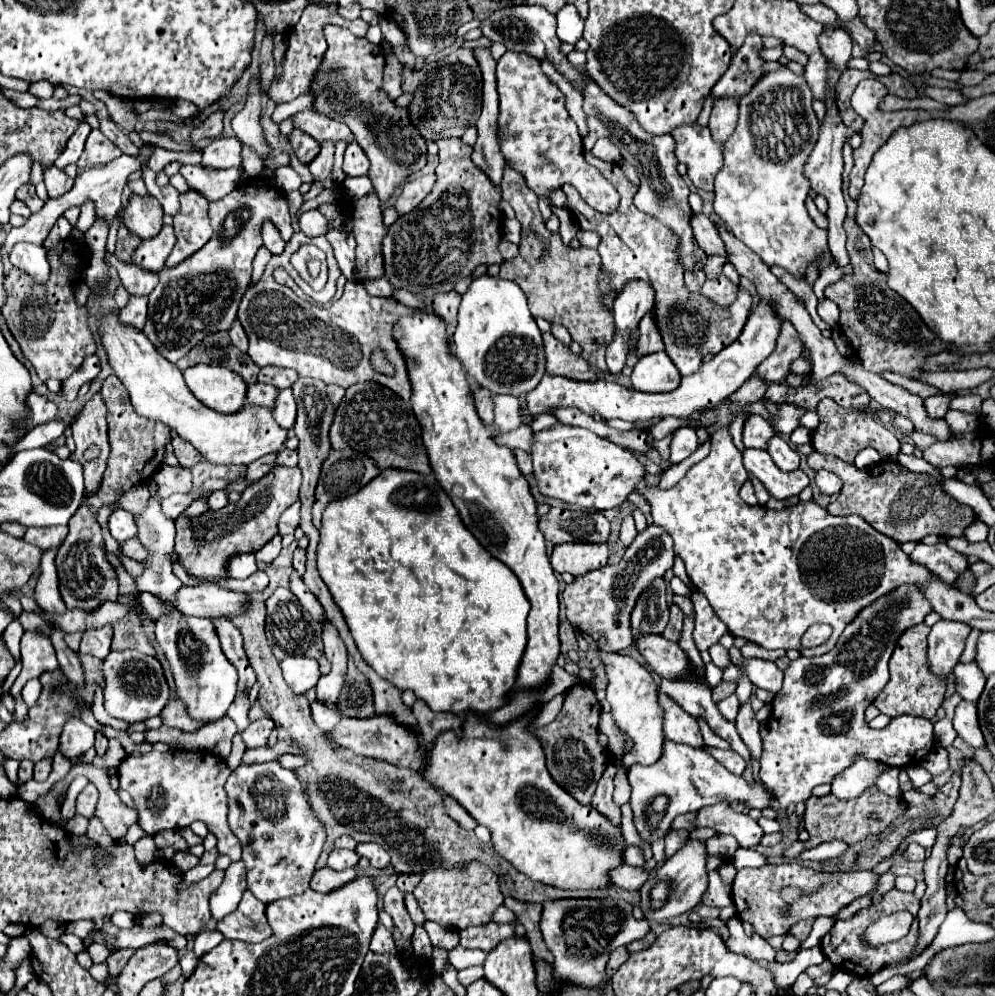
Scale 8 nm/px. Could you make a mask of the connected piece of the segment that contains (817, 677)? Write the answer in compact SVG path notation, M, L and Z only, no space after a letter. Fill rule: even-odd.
M899 586L893 592L881 596L879 600L865 606L857 618L843 630L837 646L823 656L817 658L797 658L785 670L783 688L773 698L773 712L767 720L769 734L763 736L763 754L761 754L761 772L759 778L769 786L781 808L787 808L791 802L801 802L811 796L811 790L819 784L831 784L831 780L853 764L855 756L861 754L869 760L883 762L887 766L907 766L925 760L931 752L933 738L933 722L923 720L919 716L909 714L893 718L885 730L873 730L865 722L865 708L881 694L885 684L889 682L889 658L897 646L899 636L919 622L933 610L933 606L925 600L925 594L917 586Z

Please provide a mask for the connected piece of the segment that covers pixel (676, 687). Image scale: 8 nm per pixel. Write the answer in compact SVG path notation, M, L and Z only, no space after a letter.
M661 680L659 690L667 694L671 700L675 700L687 714L691 714L695 720L705 720L709 728L729 742L729 746L735 750L735 726L733 722L725 720L717 708L717 704L711 700L711 688L709 686L697 686L697 682L665 682Z

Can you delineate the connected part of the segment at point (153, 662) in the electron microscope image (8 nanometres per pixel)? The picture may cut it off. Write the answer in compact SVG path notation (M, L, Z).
M123 650L111 652L103 664L105 674L105 710L109 716L125 720L129 724L143 722L147 718L159 716L169 700L169 686L163 676L163 668L157 658L141 654L137 650Z

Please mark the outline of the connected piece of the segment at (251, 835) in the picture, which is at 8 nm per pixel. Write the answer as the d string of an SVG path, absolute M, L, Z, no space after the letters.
M279 762L241 764L231 772L225 784L225 792L229 806L229 826L243 846L243 860L247 864L247 888L265 904L305 892L325 842L325 830L321 822L317 822L311 804L305 800L303 786L295 772L283 768Z

